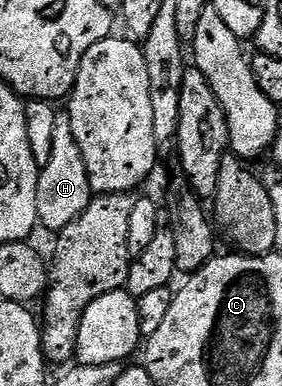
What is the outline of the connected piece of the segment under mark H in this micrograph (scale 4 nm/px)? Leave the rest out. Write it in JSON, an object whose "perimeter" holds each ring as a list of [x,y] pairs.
{"perimeter":[[[59,112],[54,125],[52,139],[52,156],[48,164],[38,171],[38,187],[36,188],[36,212],[41,229],[57,232],[68,228],[72,220],[76,220],[88,208],[92,191],[88,184],[88,168],[84,168],[84,156],[80,152],[80,144],[76,144],[76,136],[72,136],[72,124],[69,113]]]}

